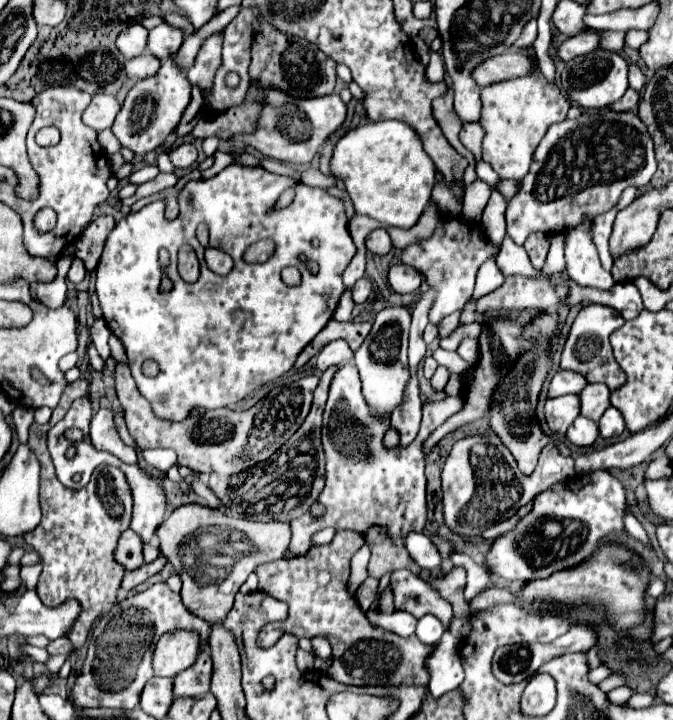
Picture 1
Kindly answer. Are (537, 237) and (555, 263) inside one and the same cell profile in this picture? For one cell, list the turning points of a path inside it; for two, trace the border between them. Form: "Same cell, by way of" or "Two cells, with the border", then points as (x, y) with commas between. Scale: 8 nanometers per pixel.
Two cells, with the border (541, 270), (545, 266), (545, 261), (547, 260), (547, 255), (551, 246), (549, 235)

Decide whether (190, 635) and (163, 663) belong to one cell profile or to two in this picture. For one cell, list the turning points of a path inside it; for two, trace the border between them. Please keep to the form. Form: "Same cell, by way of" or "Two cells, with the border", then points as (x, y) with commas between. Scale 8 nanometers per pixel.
Same cell, by way of (172, 647)

